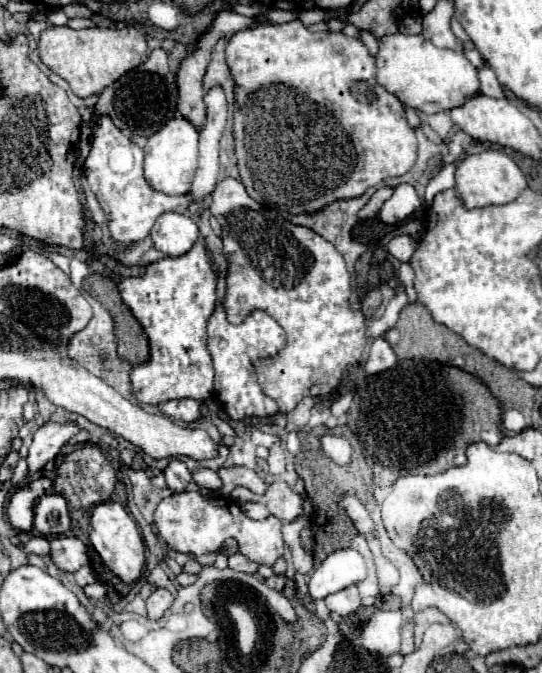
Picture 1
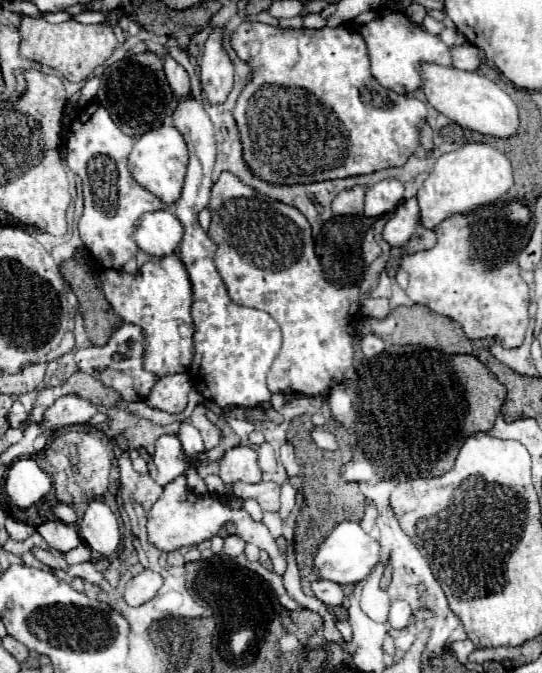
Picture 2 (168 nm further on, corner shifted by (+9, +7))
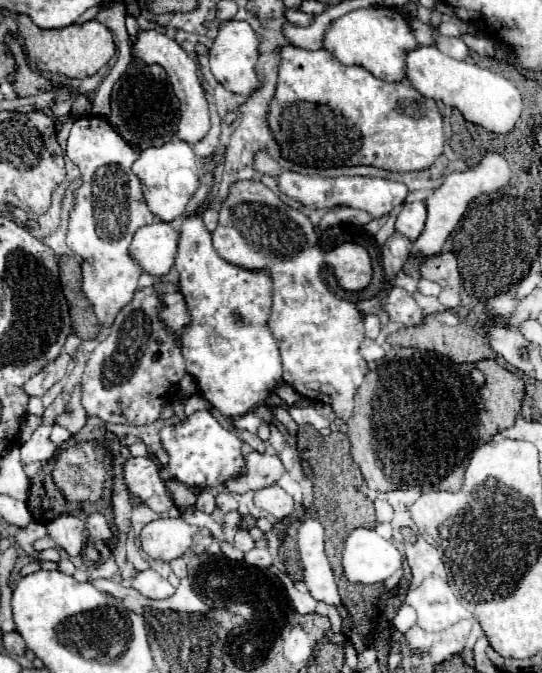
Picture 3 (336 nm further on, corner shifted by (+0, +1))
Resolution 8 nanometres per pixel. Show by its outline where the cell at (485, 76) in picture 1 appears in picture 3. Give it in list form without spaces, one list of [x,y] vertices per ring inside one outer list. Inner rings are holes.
[[[432,26],[432,30],[434,30],[434,38],[436,38],[436,40],[434,40],[434,46],[436,46],[440,52],[444,52],[446,56],[456,58],[456,60],[468,58],[468,46],[462,42],[462,38],[442,36],[436,26]]]

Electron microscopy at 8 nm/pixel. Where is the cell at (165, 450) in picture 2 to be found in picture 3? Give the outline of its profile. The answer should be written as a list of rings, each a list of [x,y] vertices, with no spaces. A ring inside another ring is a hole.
[[[206,410],[194,412],[186,420],[162,428],[160,440],[170,456],[170,464],[168,464],[170,478],[184,482],[188,486],[214,488],[218,484],[228,482],[230,478],[238,478],[246,474],[246,460],[242,456],[244,442],[234,432],[220,426],[220,422]]]

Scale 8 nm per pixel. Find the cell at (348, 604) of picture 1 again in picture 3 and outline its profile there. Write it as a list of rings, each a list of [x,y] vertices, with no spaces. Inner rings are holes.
[[[306,520],[298,530],[300,560],[304,566],[304,584],[314,600],[338,606],[340,596],[334,572],[324,552],[324,528],[318,520]]]

